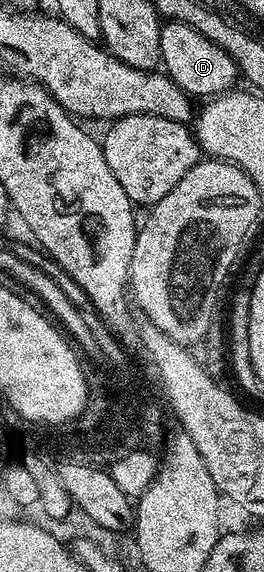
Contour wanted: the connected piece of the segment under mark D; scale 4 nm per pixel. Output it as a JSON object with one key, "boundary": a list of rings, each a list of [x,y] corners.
{"boundary":[[[167,21],[161,25],[160,59],[165,73],[179,88],[194,98],[210,98],[231,91],[240,76],[236,63],[224,50],[193,27],[176,21]]]}

